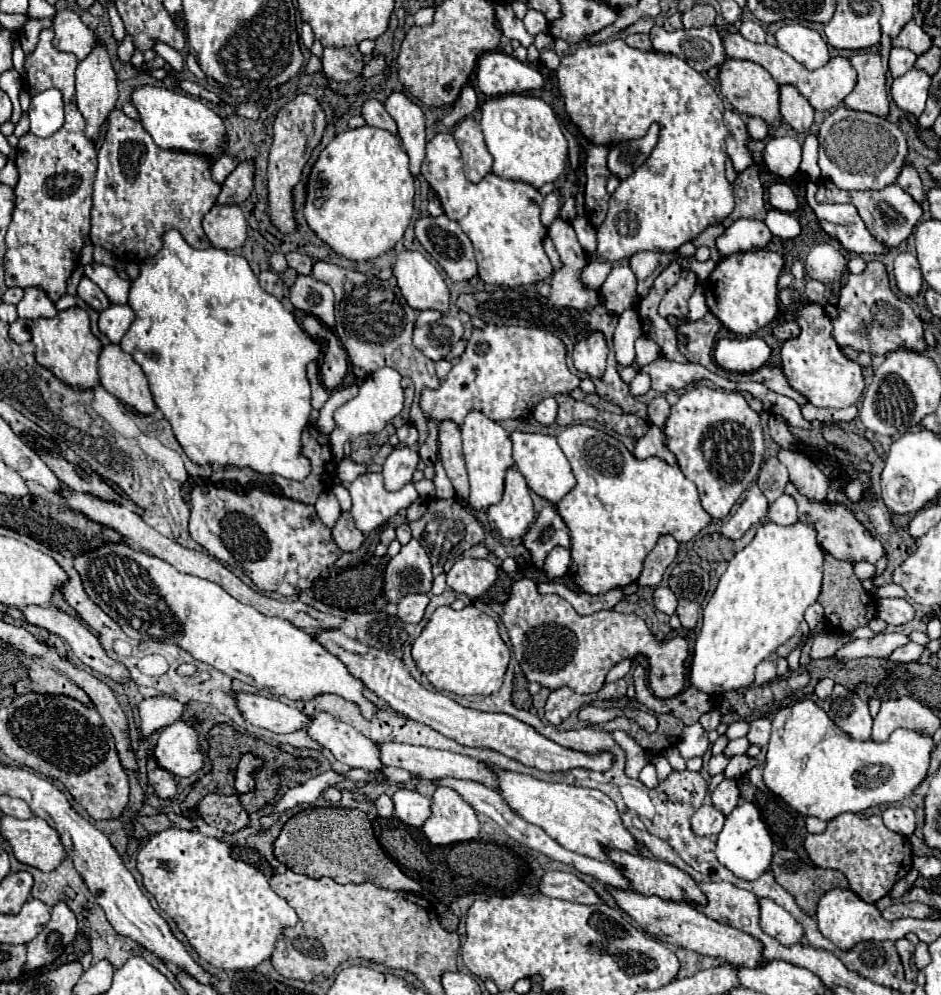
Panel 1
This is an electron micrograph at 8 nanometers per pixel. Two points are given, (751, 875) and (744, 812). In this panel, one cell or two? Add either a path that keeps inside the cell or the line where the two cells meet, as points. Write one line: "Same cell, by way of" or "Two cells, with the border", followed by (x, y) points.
Same cell, by way of (753, 863), (743, 829)

